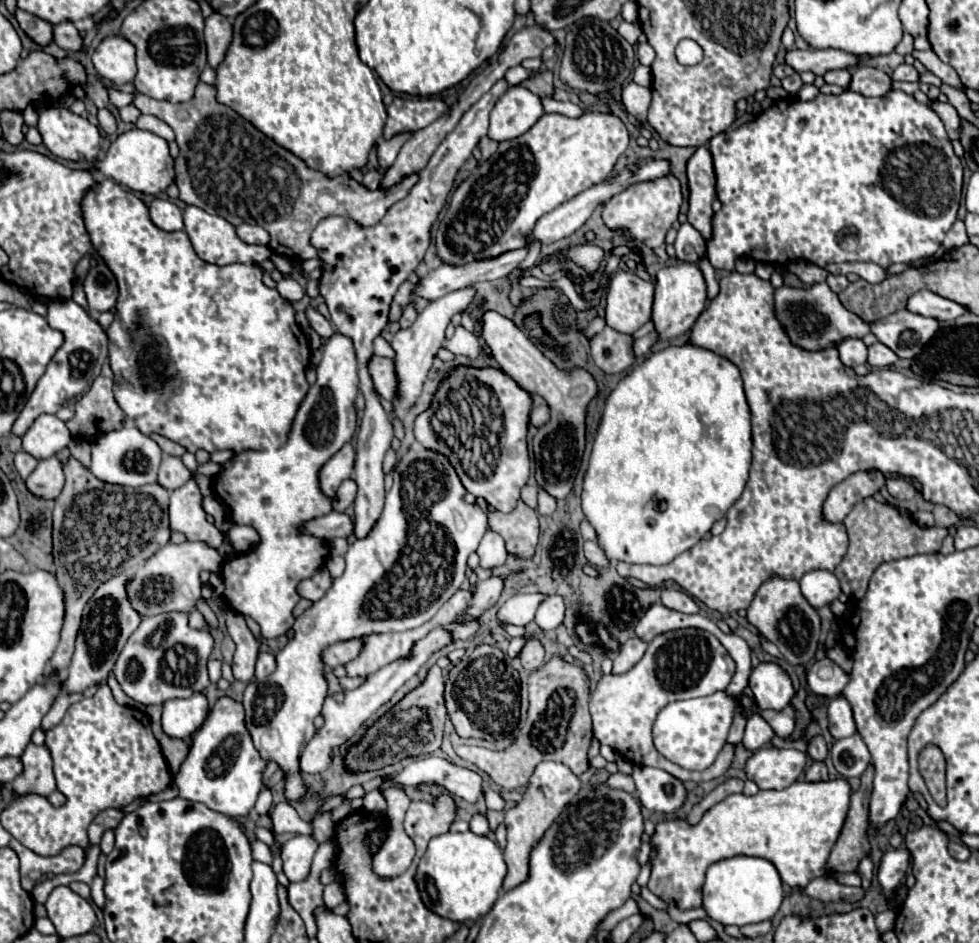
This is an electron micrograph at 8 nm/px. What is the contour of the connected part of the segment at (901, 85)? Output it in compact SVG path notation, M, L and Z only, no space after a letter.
M893 81L892 88L902 90L905 93L910 94L910 95L913 95L913 93L916 92L917 90L924 91L925 93L927 92L927 94L928 94L928 90L930 89L930 85L923 84L920 82L910 83L910 82Z

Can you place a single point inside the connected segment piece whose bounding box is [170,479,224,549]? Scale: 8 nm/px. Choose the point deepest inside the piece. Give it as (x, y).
(186, 514)

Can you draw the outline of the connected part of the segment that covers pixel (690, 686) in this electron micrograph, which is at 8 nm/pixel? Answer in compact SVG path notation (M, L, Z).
M676 629L654 637L644 653L644 657L622 675L604 675L598 681L598 689L594 689L590 697L590 715L592 715L592 731L594 737L612 747L618 755L626 757L634 765L650 765L658 767L680 781L710 781L720 777L734 757L734 745L724 745L722 755L718 755L718 763L706 771L688 771L664 755L660 755L652 743L652 723L658 711L680 699L704 697L712 695L718 689L726 689L734 675L734 659L730 659L728 651L722 643L708 631L702 629Z

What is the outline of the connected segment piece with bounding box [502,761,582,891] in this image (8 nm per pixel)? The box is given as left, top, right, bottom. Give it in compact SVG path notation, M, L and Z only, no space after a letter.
M546 761L540 763L530 779L530 787L524 795L524 799L506 811L506 831L508 831L508 845L504 849L504 859L508 865L508 875L504 879L502 889L510 891L524 883L530 875L530 851L536 847L536 843L544 837L544 833L550 829L554 819L562 813L562 809L576 797L576 793L582 789L580 777L570 771L564 763Z

